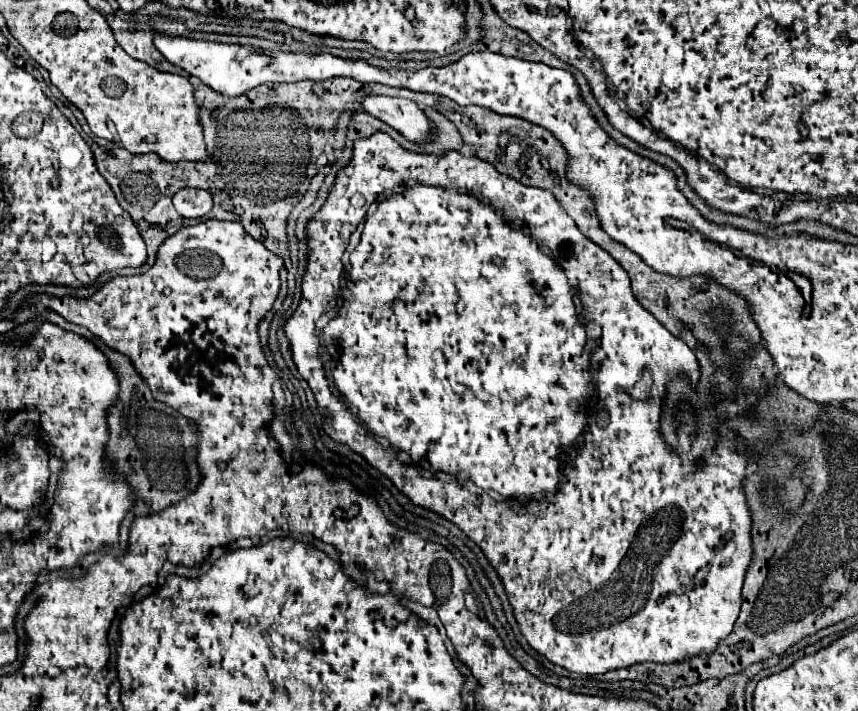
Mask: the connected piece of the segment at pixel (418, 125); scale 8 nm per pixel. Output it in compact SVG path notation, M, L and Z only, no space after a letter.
M367 95L363 97L361 107L363 111L367 109L373 117L391 125L401 135L405 135L409 141L415 141L419 145L423 145L433 133L433 127L429 125L423 111L409 99Z

